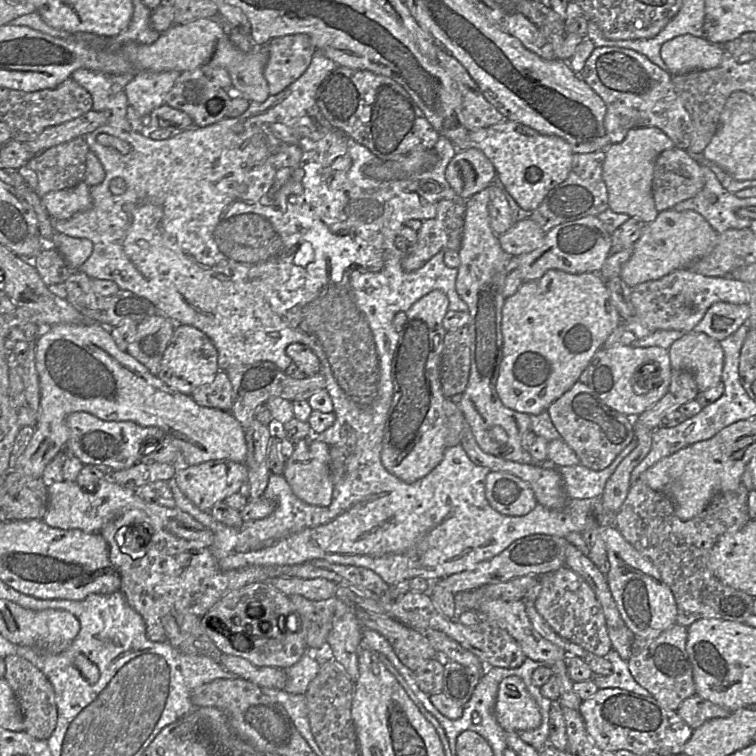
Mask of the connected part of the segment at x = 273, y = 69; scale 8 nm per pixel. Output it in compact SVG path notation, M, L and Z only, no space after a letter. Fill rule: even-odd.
M305 34L276 37L265 46L268 60L264 77L271 96L283 91L305 72L316 50Z

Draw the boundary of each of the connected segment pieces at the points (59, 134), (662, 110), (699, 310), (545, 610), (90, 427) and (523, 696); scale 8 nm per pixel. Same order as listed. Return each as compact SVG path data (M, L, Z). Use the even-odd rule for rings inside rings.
M91 109L75 119L46 128L36 139L27 142L28 149L35 156L50 147L84 137L104 125L108 118L107 112Z
M596 47L579 76L602 98L606 105L604 127L611 144L623 141L630 129L656 127L673 141L676 148L687 150L690 147L694 127L689 113L674 90L672 74L659 68L645 55L627 48Z
M683 268L631 288L631 302L633 315L622 323L637 338L643 338L657 330L692 332L711 305L717 302L748 304L749 290L743 282L731 277L709 277Z
M566 565L542 575L542 589L535 609L561 637L587 652L604 657L613 649L601 604L590 585Z
M83 411L69 414L66 423L70 430L66 452L77 457L84 465L105 465L114 471L136 464L152 442L161 440L165 435L158 427L142 427L131 421L104 421Z
M509 676L500 682L495 717L506 732L520 733L540 725L539 708L520 677Z

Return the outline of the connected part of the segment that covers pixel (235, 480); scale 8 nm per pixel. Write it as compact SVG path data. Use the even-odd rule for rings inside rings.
M225 459L180 468L174 474L181 492L200 510L208 512L215 503L242 492L247 477L244 463Z

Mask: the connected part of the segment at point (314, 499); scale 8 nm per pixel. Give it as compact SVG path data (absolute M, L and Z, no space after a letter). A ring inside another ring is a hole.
M313 435L295 442L292 455L286 459L282 475L292 488L293 493L305 503L328 506L332 502L334 483L330 471L329 448L325 442Z

